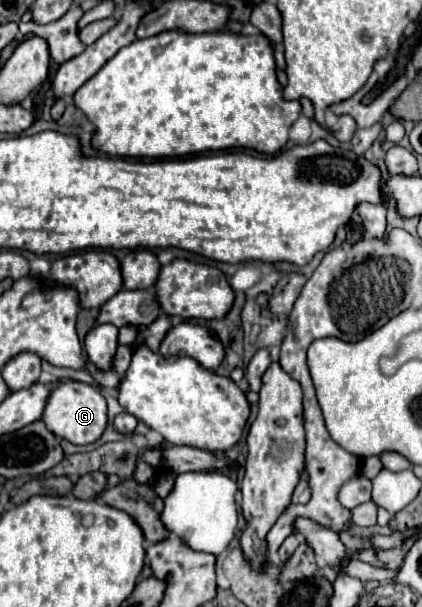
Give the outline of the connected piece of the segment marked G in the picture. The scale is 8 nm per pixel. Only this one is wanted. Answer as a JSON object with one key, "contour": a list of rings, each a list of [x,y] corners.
{"contour":[[[76,380],[60,382],[48,396],[48,402],[46,402],[46,408],[42,414],[42,422],[46,424],[46,428],[52,434],[56,434],[58,438],[66,438],[72,444],[96,442],[108,424],[106,400],[94,386],[90,386],[86,382],[76,382]]]}

